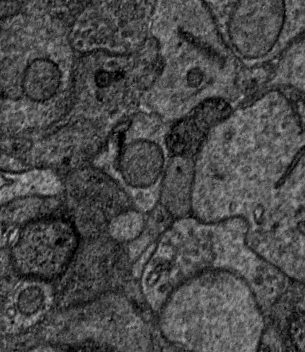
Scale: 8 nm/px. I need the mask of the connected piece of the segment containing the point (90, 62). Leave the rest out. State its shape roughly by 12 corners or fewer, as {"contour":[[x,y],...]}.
{"contour":[[136,55],[77,56],[71,109],[19,135],[61,177],[144,108]]}

